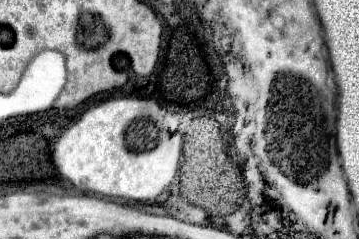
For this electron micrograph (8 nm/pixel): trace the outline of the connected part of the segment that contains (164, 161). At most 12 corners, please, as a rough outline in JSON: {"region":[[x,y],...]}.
{"region":[[155,99],[91,105],[53,147],[83,193],[151,201],[179,171]]}

